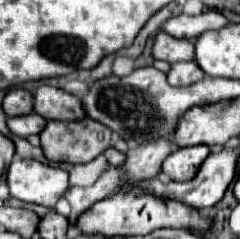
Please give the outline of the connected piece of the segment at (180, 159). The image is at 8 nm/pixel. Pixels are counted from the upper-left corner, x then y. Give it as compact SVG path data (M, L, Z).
M207 145L177 149L163 161L163 173L169 175L173 181L189 181L195 177L207 155L209 155Z

